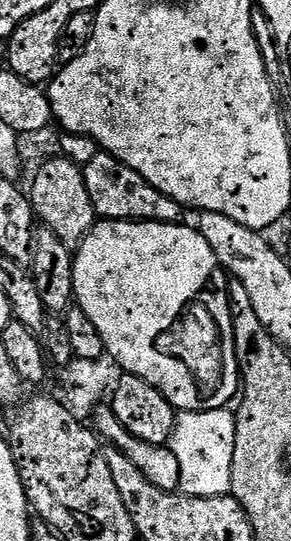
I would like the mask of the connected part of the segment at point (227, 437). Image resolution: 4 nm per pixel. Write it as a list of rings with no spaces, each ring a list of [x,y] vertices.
[[[229,409],[180,412],[170,448],[179,463],[180,492],[188,497],[224,497],[231,492],[231,471],[235,445],[236,416]]]

